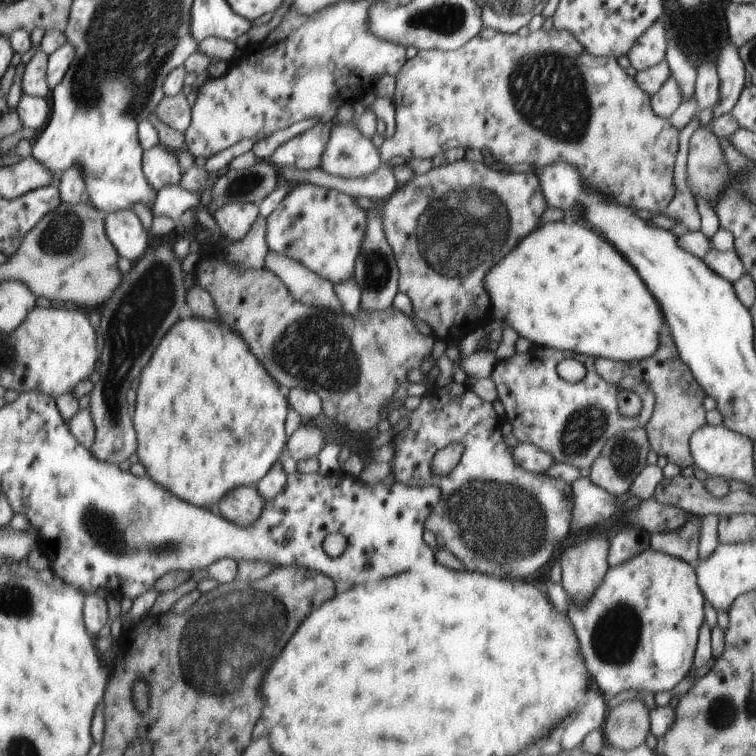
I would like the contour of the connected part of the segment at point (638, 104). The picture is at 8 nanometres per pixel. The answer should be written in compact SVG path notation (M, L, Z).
M486 28L457 50L419 51L416 56L410 58L401 72L398 72L396 80L394 97L396 129L391 138L386 139L382 147L378 148L382 164L388 164L396 156L405 159L426 159L426 144L428 144L428 158L436 156L436 154L440 154L440 136L442 136L442 150L456 148L456 142L464 149L472 149L472 146L478 150L486 148L491 150L493 158L500 163L520 164L525 162L526 164L534 164L538 168L550 166L554 162L574 164L574 168L578 168L578 172L586 172L586 180L590 180L590 184L594 184L594 188L602 188L602 192L606 192L606 196L614 196L614 200L618 200L618 196L620 196L620 204L632 206L634 209L640 208L640 210L648 210L648 212L662 215L666 211L666 206L673 203L674 180L672 180L672 176L675 176L674 162L677 162L679 130L672 128L668 119L657 116L653 112L653 108L650 108L648 93L645 93L640 86L636 86L635 78L630 78L618 66L616 59L594 57L586 53L581 42L570 32L554 28L550 32L544 32L540 29L537 32L531 32L528 36L520 36L518 33L508 35L495 29Z

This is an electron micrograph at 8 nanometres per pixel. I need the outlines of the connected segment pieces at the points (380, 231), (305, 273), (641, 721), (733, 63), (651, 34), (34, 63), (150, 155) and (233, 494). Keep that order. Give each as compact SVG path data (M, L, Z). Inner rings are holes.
M380 210L371 212L367 221L364 248L357 260L355 282L361 291L361 308L368 313L387 311L394 306L395 297L400 292L400 270L384 230L384 220Z
M269 250L265 259L265 269L280 277L292 296L301 304L347 314L334 286L326 278L305 268L300 262Z
M625 697L622 704L607 714L602 727L605 742L624 751L631 751L643 744L651 731L649 710L642 700Z
M732 44L725 45L717 59L719 75L719 102L714 106L714 116L731 113L745 90L746 70Z
M662 20L651 27L645 35L633 45L633 49L628 53L630 65L636 71L644 71L650 66L657 66L664 61L666 53L666 32Z
M35 50L28 57L23 80L25 95L51 98L53 89L49 84L49 63L51 57L42 50Z
M162 143L145 152L145 174L158 192L166 186L179 185L183 176L180 160Z
M249 485L231 491L214 509L233 524L250 526L261 516L267 502L256 486Z

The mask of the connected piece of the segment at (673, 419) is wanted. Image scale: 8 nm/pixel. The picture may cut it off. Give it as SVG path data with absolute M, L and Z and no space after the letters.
M666 330L661 335L661 347L650 359L633 363L621 363L604 358L596 358L595 364L598 376L604 378L609 384L620 384L626 377L633 377L645 381L656 394L656 404L651 420L646 424L649 433L650 449L658 457L664 456L671 464L685 469L693 465L688 450L689 439L692 434L707 424L705 410L702 403L706 397L705 392L694 379L689 366L681 360L676 342L671 333Z

